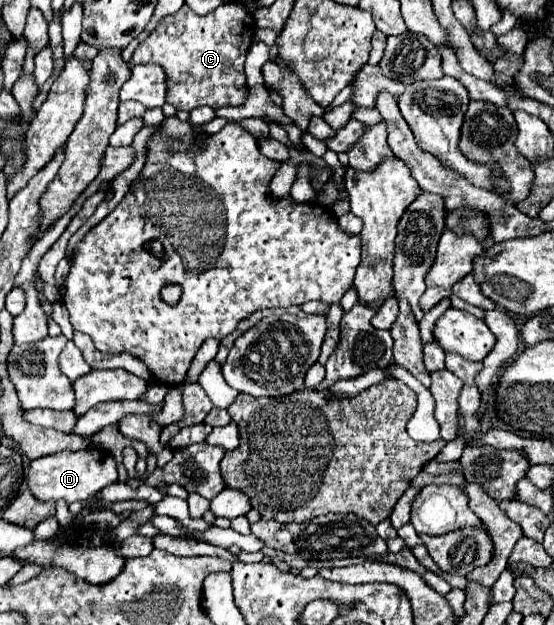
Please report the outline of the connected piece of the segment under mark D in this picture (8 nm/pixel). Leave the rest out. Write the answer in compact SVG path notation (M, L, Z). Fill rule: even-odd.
M93 446L85 450L77 450L77 452L67 450L61 454L33 460L29 464L29 472L25 480L27 480L31 494L37 500L43 500L43 502L65 500L67 504L71 504L71 502L89 500L101 488L117 482L117 464L113 462L113 458L109 458L109 454L105 454L105 450L97 450Z

